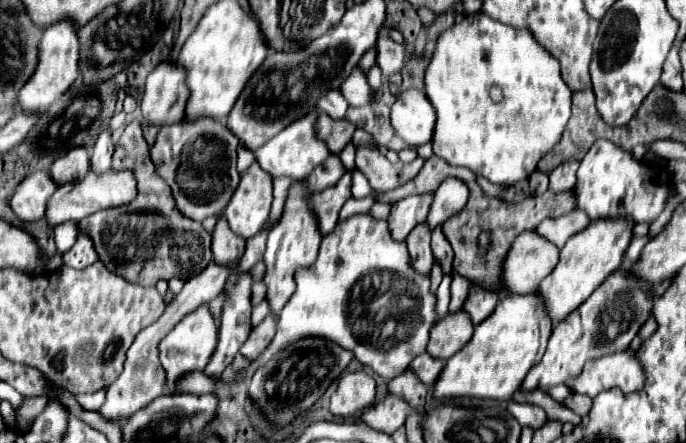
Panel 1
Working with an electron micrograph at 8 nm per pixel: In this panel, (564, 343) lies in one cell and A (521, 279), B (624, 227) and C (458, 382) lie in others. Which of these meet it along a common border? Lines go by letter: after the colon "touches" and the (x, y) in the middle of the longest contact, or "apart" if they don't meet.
A: apart
B: touches (588, 297)
C: touches (539, 360)

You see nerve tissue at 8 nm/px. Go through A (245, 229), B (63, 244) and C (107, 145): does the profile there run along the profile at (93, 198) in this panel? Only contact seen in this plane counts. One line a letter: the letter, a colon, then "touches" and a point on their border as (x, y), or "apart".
A: apart
B: touches (66, 221)
C: touches (100, 172)

